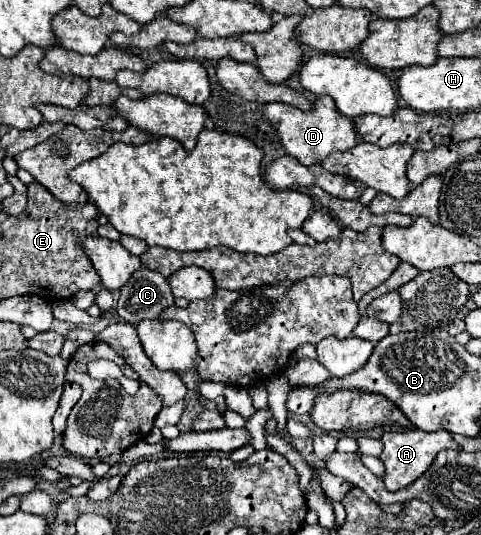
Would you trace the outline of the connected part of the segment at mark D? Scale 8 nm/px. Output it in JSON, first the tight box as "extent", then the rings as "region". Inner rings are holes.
{"extent":[264,97,358,165],"region":[[[318,97],[314,101],[312,111],[300,111],[298,107],[286,105],[286,103],[266,103],[264,115],[278,129],[278,135],[282,139],[286,153],[296,157],[304,165],[322,163],[326,155],[334,151],[348,151],[358,145],[358,133],[354,127],[354,119],[342,117],[342,113],[336,109],[334,99],[330,97]]]}

